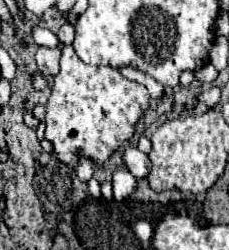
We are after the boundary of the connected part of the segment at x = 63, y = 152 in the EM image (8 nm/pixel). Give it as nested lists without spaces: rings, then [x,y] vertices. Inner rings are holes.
[[[72,45],[64,46],[60,57],[60,71],[54,78],[52,84],[52,96],[46,104],[46,140],[52,142],[54,152],[52,156],[66,164],[66,166],[78,166],[80,158],[92,160],[98,166],[106,164],[110,156],[134,136],[138,120],[144,116],[150,104],[150,94],[148,90],[134,82],[124,78],[118,69],[111,66],[93,66],[85,64],[75,53]]]

